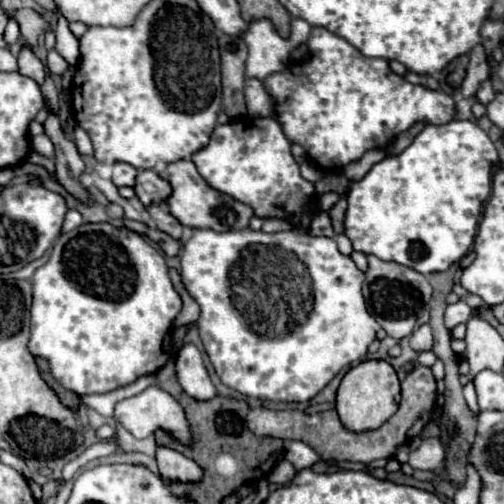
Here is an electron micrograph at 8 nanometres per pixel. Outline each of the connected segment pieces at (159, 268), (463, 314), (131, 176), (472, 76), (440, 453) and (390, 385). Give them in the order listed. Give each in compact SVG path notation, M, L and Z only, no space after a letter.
M83 223L77 229L61 235L57 243L53 245L53 251L49 255L49 261L39 267L33 275L33 303L31 303L31 339L29 339L29 351L33 357L47 359L51 367L51 375L69 391L85 395L85 393L109 393L113 389L119 389L123 385L133 383L135 379L143 375L157 373L171 355L171 327L175 315L181 311L181 297L171 285L171 279L167 275L167 265L163 255L153 249L139 233L129 231L125 227L113 227L109 223Z
M463 301L447 305L447 309L445 309L445 327L453 329L459 323L467 323L469 315L471 315L471 307L465 305Z
M115 163L113 165L113 183L117 187L133 187L135 185L135 177L137 177L137 169L131 167L129 163Z
M477 45L471 49L469 53L469 67L467 67L467 75L463 79L463 85L461 85L461 95L467 99L467 97L473 97L475 91L479 89L479 85L489 79L489 63L485 59L485 49L483 45Z
M437 437L423 439L417 449L409 453L409 465L413 469L423 469L423 471L435 471L445 457L445 449Z
M365 361L353 367L341 381L335 397L335 409L349 431L371 431L381 427L399 407L401 387L395 369L387 361Z

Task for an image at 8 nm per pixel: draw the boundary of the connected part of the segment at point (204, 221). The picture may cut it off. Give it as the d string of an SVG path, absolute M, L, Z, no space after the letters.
M189 159L177 161L177 163L169 163L163 171L161 177L167 179L173 185L173 193L167 199L167 205L171 209L171 215L175 215L179 219L181 225L187 227L207 227L213 231L235 231L235 229L245 229L249 225L249 219L253 215L253 209L247 207L245 203L239 203L237 199L215 191L213 187L209 187L203 177L197 173L195 163Z

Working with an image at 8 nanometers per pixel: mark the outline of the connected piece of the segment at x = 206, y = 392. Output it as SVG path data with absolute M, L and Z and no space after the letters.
M187 343L177 355L177 379L183 391L199 401L209 401L217 395L217 389L205 369L199 349Z

